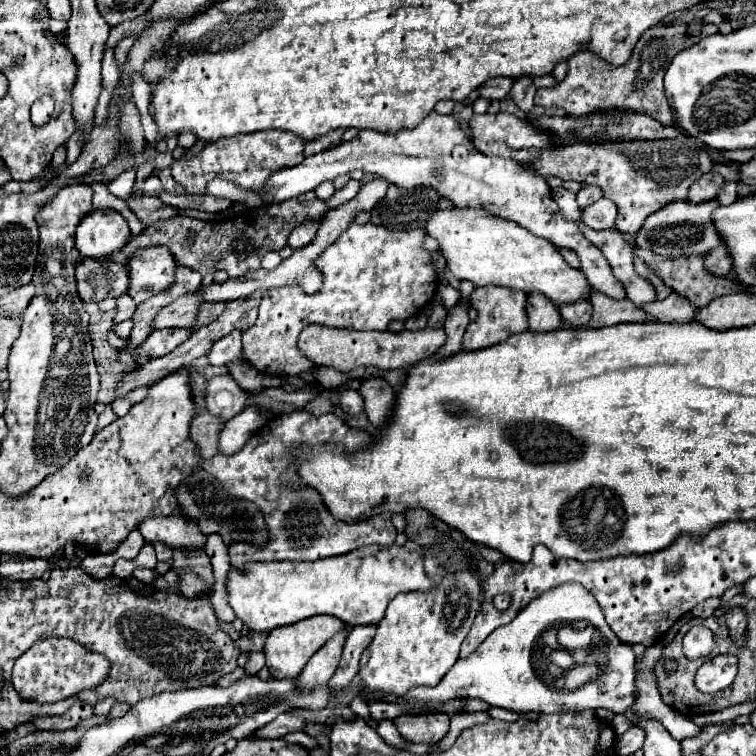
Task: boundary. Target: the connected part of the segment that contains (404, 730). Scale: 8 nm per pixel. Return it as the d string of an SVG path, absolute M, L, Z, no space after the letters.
M415 713L415 715L399 715L395 721L401 737L411 743L437 743L449 731L449 715L435 713Z

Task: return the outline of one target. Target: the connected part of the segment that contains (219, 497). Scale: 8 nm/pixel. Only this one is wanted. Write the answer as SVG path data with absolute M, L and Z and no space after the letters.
M195 469L185 481L181 481L175 489L175 495L177 495L181 513L189 517L189 521L197 521L203 535L217 533L221 535L225 545L243 541L255 547L265 547L269 543L269 529L263 519L263 513L253 503L227 495L221 483L213 475L209 475L205 469Z

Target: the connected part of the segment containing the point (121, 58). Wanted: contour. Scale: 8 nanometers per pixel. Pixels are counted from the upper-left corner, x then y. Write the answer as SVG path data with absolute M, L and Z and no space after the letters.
M125 37L123 41L119 41L119 43L117 43L117 47L115 47L115 59L117 59L119 69L123 69L123 67L125 67L125 61L127 61L129 49L133 47L133 41L135 41L135 37Z

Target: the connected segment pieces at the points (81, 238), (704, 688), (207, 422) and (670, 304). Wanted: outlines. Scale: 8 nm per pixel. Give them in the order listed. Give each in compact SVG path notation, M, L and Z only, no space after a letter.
M91 209L75 231L77 251L85 257L109 255L129 241L127 221L115 209Z
M717 655L697 669L695 685L701 693L717 693L732 684L738 672L738 658Z
M211 413L195 415L191 421L191 441L197 445L197 451L203 459L211 459L219 453L219 433L225 421Z
M671 293L665 301L645 303L643 311L657 317L657 321L687 323L687 321L691 321L691 315L693 315L695 307L685 297L681 297L679 293Z

